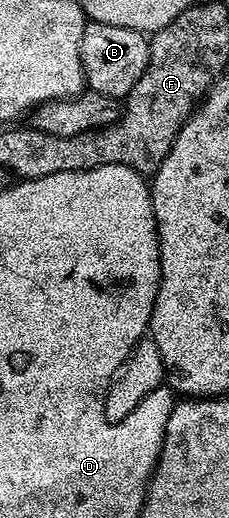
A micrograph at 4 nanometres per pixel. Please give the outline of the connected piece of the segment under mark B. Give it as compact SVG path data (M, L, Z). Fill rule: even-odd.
M89 21L83 31L81 62L85 72L85 84L92 92L108 97L124 99L131 87L139 83L149 58L149 37L127 27L111 27L107 23Z

